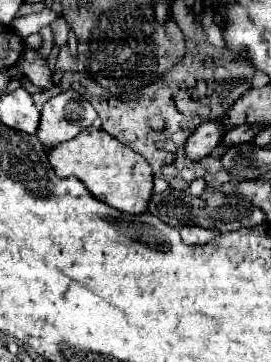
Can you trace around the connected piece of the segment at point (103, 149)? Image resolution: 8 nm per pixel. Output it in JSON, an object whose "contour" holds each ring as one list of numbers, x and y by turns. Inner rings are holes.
{"contour":[[89,127,75,139,55,145,49,151,49,163,59,177,77,177,99,201,125,211,125,213,145,213,149,197,153,193,153,173,151,165,143,155,135,153,131,147,119,143,113,135,103,129]]}

